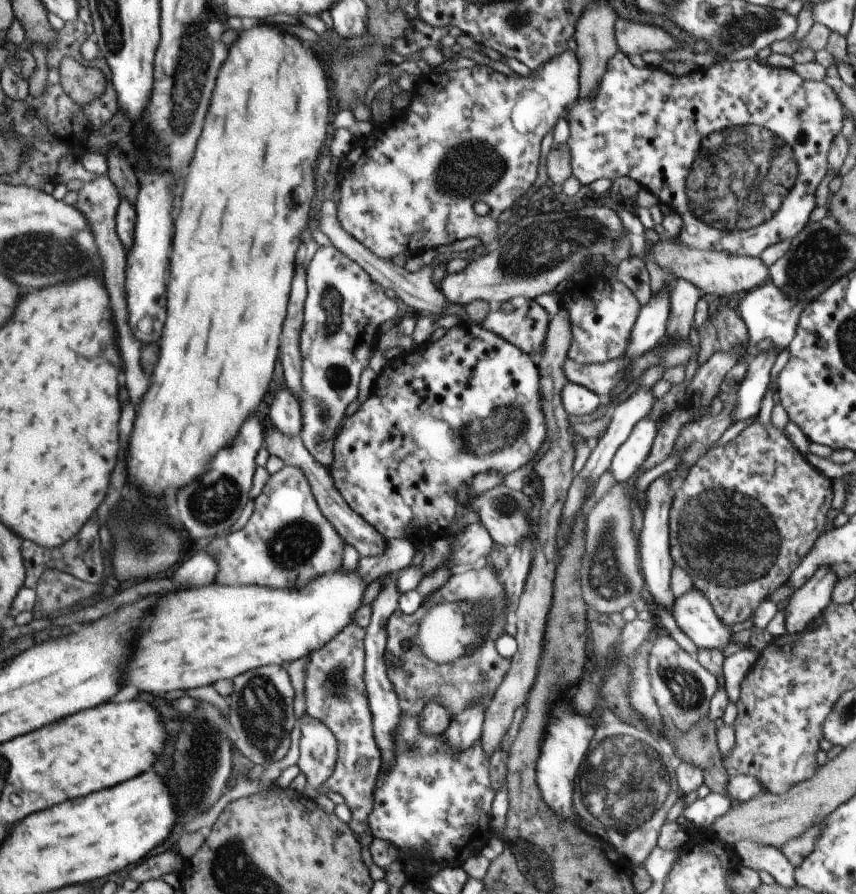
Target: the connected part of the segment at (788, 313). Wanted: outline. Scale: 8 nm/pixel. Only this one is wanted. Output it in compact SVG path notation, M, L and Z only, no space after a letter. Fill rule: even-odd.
M772 282L746 291L738 296L738 299L737 310L739 310L739 316L741 316L741 320L746 326L747 346L745 351L749 356L754 357L759 353L755 348L755 344L761 342L763 338L770 338L771 344L776 346L776 352L781 352L788 346L795 336L801 311L806 307L803 301L788 297Z

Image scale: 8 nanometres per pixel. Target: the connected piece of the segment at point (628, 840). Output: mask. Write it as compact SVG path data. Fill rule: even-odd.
M671 780L671 788L667 792L667 798L663 806L639 828L631 832L620 833L606 830L607 840L613 848L617 849L623 856L626 856L633 864L643 864L644 858L651 852L656 845L659 829L664 823L667 810L681 797L678 786L675 786L676 780Z

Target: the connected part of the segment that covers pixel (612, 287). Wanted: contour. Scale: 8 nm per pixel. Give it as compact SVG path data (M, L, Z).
M597 275L574 282L567 294L558 294L558 297L561 308L567 311L570 324L571 342L566 352L567 359L586 365L621 358L641 307L630 290L613 278Z

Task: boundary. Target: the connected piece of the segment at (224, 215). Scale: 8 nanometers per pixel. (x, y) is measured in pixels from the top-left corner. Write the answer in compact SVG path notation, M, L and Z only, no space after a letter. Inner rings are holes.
M257 24L251 30L243 30L239 40L231 46L229 60L221 68L217 80L217 92L213 92L213 104L205 120L205 136L197 148L197 160L185 182L185 192L181 200L181 216L177 218L177 240L173 242L173 262L171 262L171 282L169 282L169 328L165 328L165 340L161 342L161 360L153 374L153 386L145 396L145 404L135 422L135 434L131 438L129 482L141 490L151 490L155 494L165 494L171 486L181 488L191 484L195 478L205 474L209 460L225 446L229 446L235 434L241 430L243 422L250 419L259 404L263 402L269 384L275 374L283 322L287 318L287 306L291 298L291 282L295 278L295 258L301 246L301 234L309 228L309 212L315 198L315 172L317 160L325 148L331 124L331 84L323 62L317 54L307 48L291 32L281 32L271 24Z

